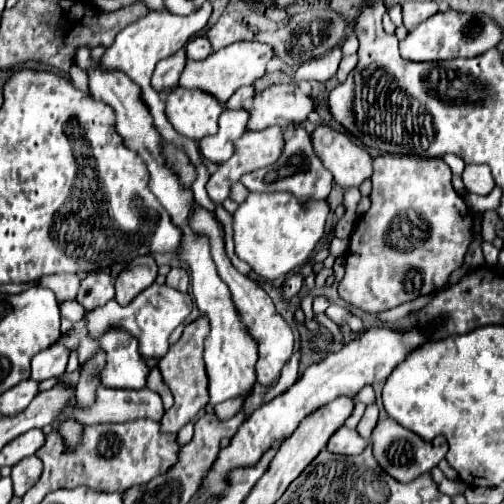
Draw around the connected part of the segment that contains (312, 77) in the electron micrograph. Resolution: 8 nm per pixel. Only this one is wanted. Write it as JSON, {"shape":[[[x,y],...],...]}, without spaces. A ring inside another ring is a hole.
{"shape":[[[341,49],[329,51],[319,59],[311,59],[303,63],[297,73],[295,73],[295,83],[305,83],[305,81],[327,81],[337,73],[341,61]]]}

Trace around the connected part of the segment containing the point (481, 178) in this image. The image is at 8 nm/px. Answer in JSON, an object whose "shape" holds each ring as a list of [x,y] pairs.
{"shape":[[[467,165],[463,171],[463,183],[469,193],[479,195],[487,195],[495,187],[493,175],[489,175],[489,167],[485,165]]]}

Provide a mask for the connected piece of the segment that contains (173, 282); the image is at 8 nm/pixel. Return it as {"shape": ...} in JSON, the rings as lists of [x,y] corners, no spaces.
{"shape":[[[173,267],[167,275],[167,285],[177,291],[189,291],[189,273],[183,267]]]}

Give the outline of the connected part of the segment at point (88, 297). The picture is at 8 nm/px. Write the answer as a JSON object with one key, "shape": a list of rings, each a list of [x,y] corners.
{"shape":[[[89,273],[79,287],[77,301],[85,309],[95,309],[105,305],[109,299],[115,297],[115,279],[109,273]]]}

